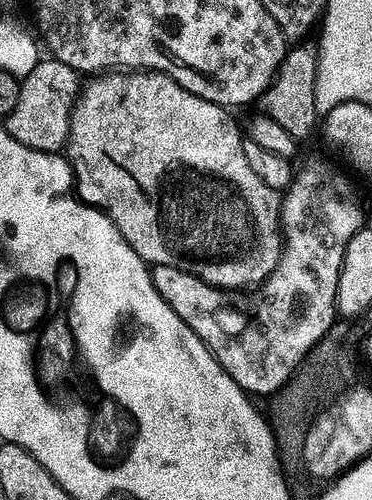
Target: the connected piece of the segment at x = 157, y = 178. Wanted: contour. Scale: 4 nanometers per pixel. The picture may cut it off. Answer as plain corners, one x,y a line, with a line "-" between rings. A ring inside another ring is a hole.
105,72
90,82
93,83
90,86
88,83
82,89
81,97
73,108
67,147
67,161
73,168
75,179
75,194
86,206
94,211
102,210
116,223
120,223
121,218
131,212
148,213
151,208
149,198
157,197
164,175
179,164
190,164
200,175
213,170
215,174
237,182
242,194
249,200
249,205
253,206
256,218
261,218
265,226
273,226
273,218
281,218
283,194
263,184
258,173
251,168
242,127
237,127
229,119
230,111
226,107
216,106
187,92
187,88
175,84
175,80
165,74

